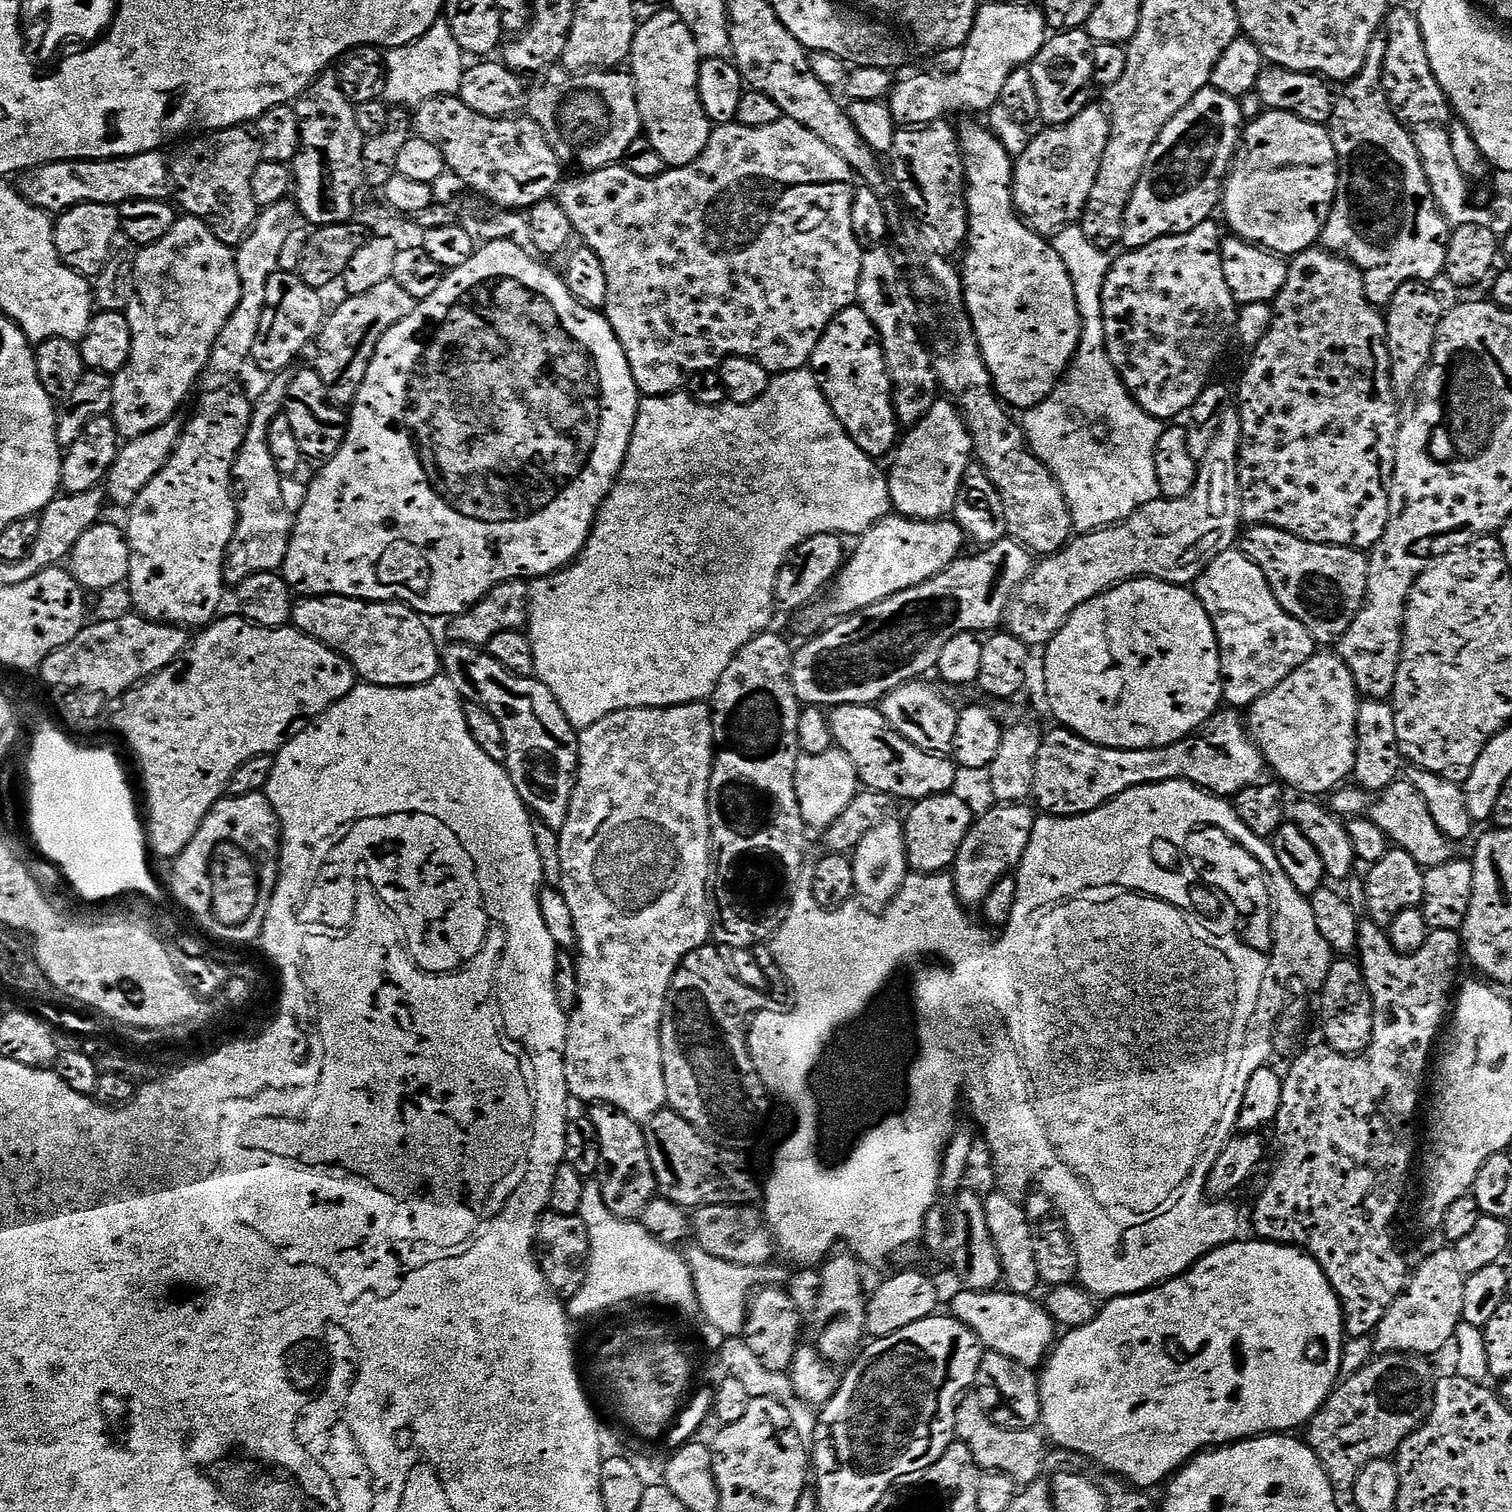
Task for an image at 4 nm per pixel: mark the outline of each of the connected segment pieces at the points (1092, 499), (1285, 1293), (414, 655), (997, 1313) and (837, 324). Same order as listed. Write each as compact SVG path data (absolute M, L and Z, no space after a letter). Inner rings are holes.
M1100 372L1097 376L1090 377L1081 388L1074 389L1072 396L1066 397L1058 404L1052 403L1045 402L1037 407L1034 412L1034 415L1036 415L1036 440L1040 443L1041 448L1039 448L1039 451L1046 457L1047 463L1055 473L1057 480L1060 481L1067 499L1074 505L1075 511L1077 508L1092 523L1092 526L1121 525L1147 504L1152 504L1154 501L1161 499L1158 453L1156 454L1156 451L1160 448L1160 439L1164 436L1165 425L1156 417L1151 416L1133 393L1132 396L1128 393L1127 386L1114 373Z
M1241 1238L1235 1244L1227 1244L1213 1250L1215 1256L1218 1256L1218 1266L1228 1276L1228 1290L1222 1296L1218 1294L1216 1298L1212 1298L1210 1284L1210 1302L1200 1300L1200 1304L1194 1304L1194 1288L1190 1284L1180 1284L1176 1279L1170 1280L1166 1284L1151 1288L1148 1292L1109 1299L1090 1323L1067 1331L1065 1338L1063 1335L1046 1362L1046 1424L1048 1420L1049 1432L1047 1435L1078 1455L1097 1460L1102 1467L1109 1468L1112 1471L1110 1473L1123 1477L1129 1485L1140 1490L1150 1490L1148 1488L1154 1487L1155 1484L1163 1485L1169 1477L1180 1472L1189 1461L1205 1450L1235 1444L1237 1440L1250 1440L1257 1436L1288 1434L1296 1430L1292 1428L1298 1427L1299 1424L1311 1421L1328 1403L1328 1397L1332 1395L1341 1379L1340 1367L1344 1364L1344 1340L1346 1341L1344 1305L1332 1289L1328 1275L1324 1273L1319 1262L1307 1252L1286 1244L1274 1244L1271 1240L1251 1239Z
M312 596L295 609L294 624L308 636L323 640L329 646L341 646L352 640L350 659L357 669L365 668L372 675L371 683L386 688L415 688L417 684L430 684L441 675L440 648L436 636L428 629L429 621L415 608L395 602L355 600L345 596Z
M1001 1290L963 1291L955 1296L951 1313L968 1325L976 1333L977 1339L990 1348L989 1351L1031 1368L1036 1368L1045 1361L1050 1349L1057 1343L1058 1324L1041 1303L1035 1304L1020 1294L1000 1292Z
M860 306L850 307L832 320L816 347L814 360L828 368L828 381L825 379L822 387L849 434L862 446L894 447L900 436L900 424L896 421L896 404L892 401L888 356L880 345L880 332L875 322Z

